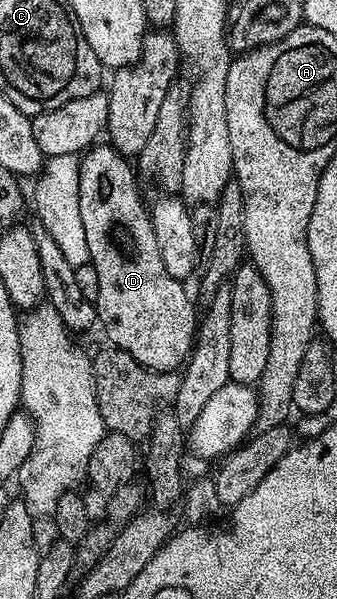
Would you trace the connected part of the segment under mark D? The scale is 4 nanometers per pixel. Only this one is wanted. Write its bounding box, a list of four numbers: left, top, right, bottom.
[79,142,199,373]

